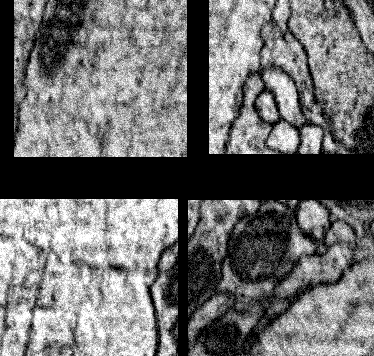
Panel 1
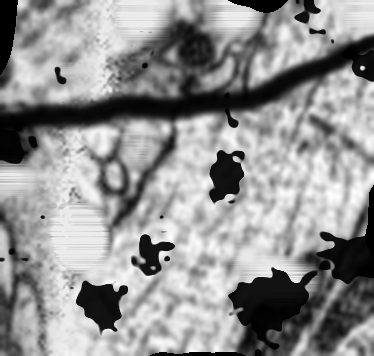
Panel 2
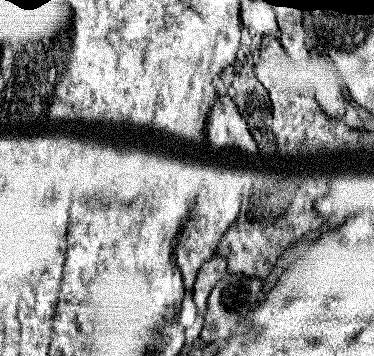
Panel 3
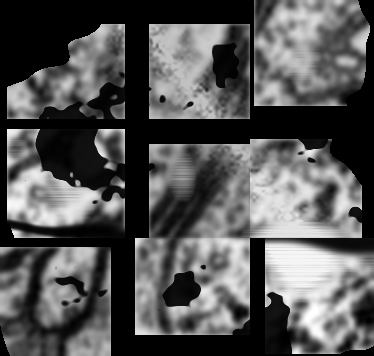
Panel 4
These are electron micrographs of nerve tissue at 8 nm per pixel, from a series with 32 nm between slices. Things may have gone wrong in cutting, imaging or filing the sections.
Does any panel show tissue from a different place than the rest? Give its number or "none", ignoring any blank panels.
4

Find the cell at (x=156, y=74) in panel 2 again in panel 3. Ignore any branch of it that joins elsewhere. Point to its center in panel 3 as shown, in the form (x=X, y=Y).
(x=279, y=193)

